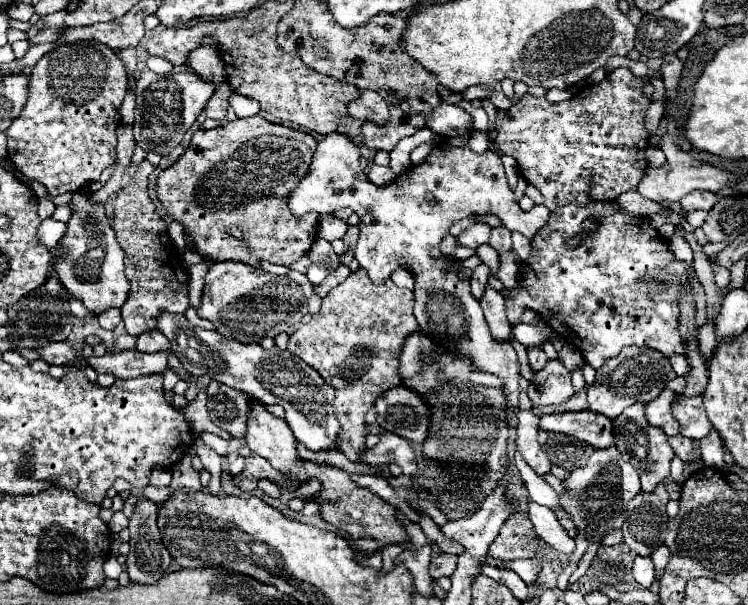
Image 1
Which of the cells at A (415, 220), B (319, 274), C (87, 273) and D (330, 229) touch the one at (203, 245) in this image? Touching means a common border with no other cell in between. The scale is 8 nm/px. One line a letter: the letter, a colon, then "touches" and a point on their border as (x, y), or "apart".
A: touches (296, 185)
B: touches (310, 244)
C: apart
D: touches (316, 225)

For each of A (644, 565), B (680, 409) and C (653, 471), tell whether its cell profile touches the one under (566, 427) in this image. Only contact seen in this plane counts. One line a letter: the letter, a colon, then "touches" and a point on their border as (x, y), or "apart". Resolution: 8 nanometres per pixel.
A: apart
B: apart
C: touches (613, 432)

